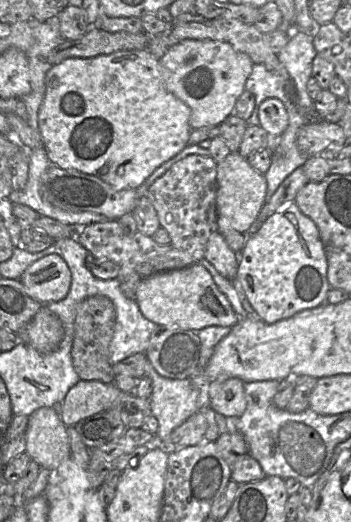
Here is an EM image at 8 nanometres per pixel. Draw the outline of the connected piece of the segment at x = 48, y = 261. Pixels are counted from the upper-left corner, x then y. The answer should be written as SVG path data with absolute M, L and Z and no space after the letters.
M49 254L31 264L19 280L32 299L47 304L66 297L72 275L61 256Z

